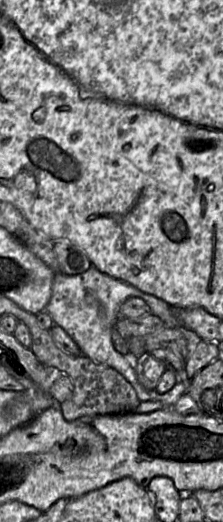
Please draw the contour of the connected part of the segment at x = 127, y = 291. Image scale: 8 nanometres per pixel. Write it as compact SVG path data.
M96 267L78 275L57 273L52 284L52 294L46 307L55 325L64 329L78 344L83 355L93 361L105 364L118 371L135 389L140 402L158 401L161 393L144 388L138 380L135 364L128 357L120 354L112 342L112 330L119 318L121 304L130 297L138 297L146 302L151 313L159 317L167 327L181 327L178 318L178 308L164 300L142 292L131 284L113 278Z

